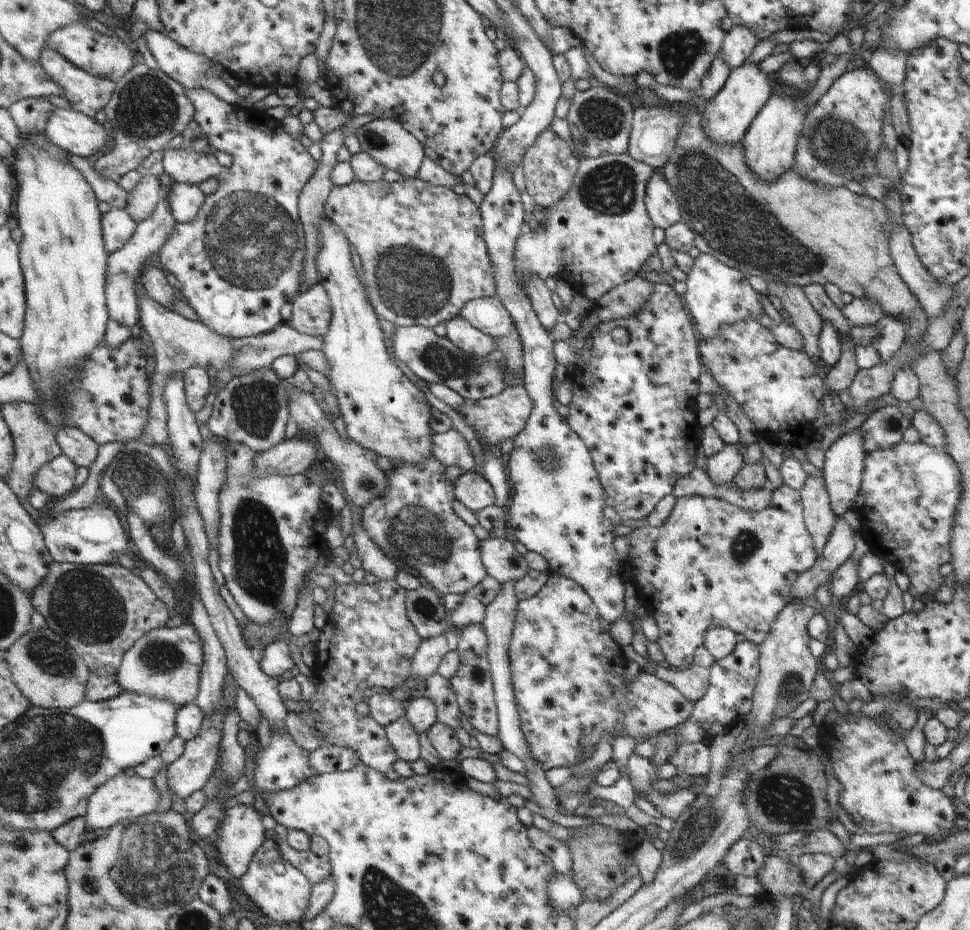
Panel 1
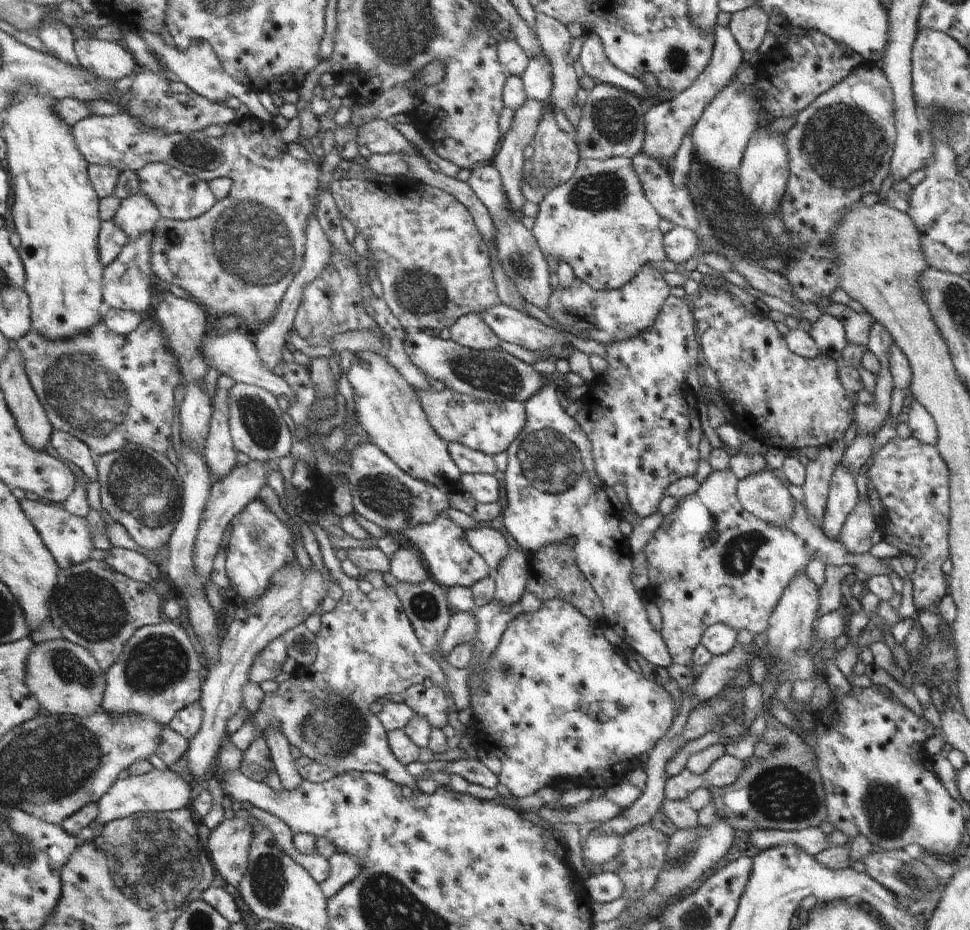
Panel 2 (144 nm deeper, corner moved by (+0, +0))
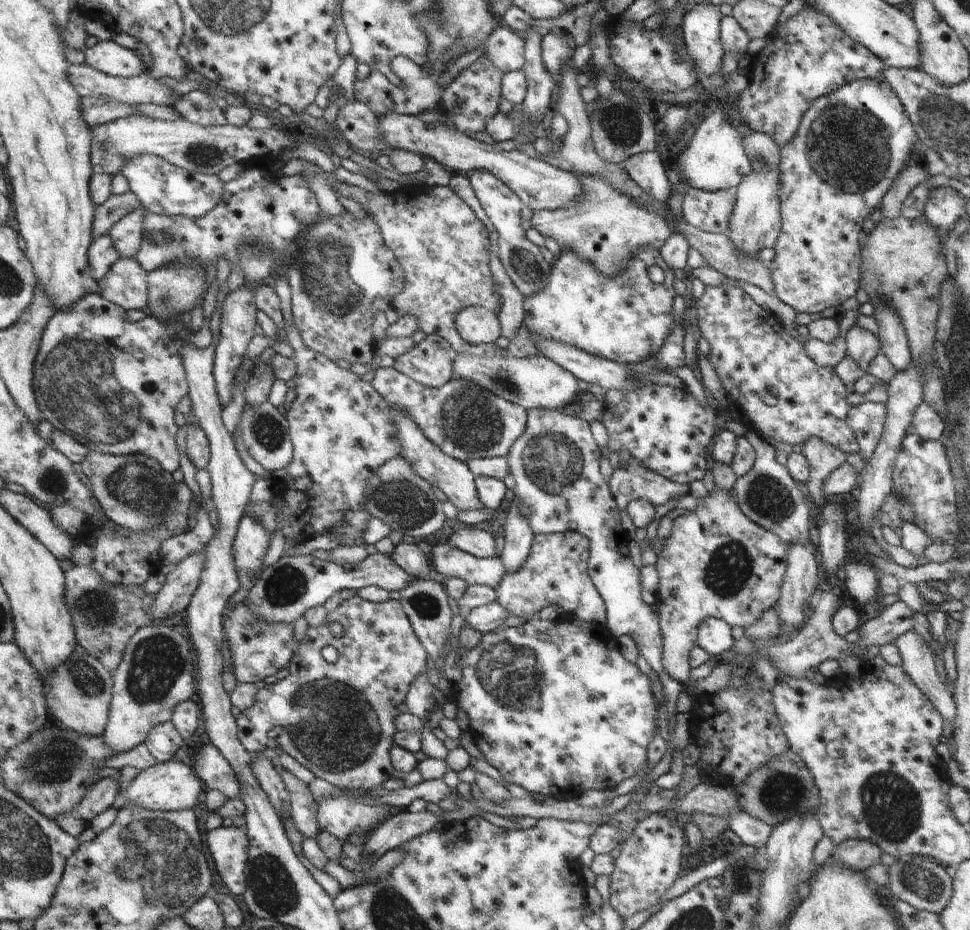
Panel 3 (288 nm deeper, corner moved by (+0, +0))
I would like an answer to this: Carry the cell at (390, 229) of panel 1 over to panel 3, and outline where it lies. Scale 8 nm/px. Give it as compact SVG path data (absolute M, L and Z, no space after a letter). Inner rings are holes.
M337 178L329 182L337 198L353 200L367 212L367 218L379 226L383 242L403 268L405 286L395 294L395 302L391 302L391 316L413 316L427 336L439 334L457 354L499 356L495 344L471 346L457 332L457 318L463 310L485 308L495 316L503 314L503 300L491 274L489 232L469 204L449 186L403 186L395 192L367 192L365 188L349 186Z

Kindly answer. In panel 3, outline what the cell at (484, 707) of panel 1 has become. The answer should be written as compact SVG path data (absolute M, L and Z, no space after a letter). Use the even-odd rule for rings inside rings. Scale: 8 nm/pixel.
M547 534L535 536L527 564L517 574L507 574L497 588L497 604L507 612L507 618L531 618L541 608L555 604L567 616L575 616L587 624L605 626L607 614L603 596L599 596L589 576L589 546L579 534Z

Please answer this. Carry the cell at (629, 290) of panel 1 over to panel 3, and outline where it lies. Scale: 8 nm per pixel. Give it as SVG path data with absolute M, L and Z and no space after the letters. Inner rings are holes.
M641 250L639 254L635 254L635 260L631 260L631 266L627 266L627 270L619 278L601 278L583 260L579 260L579 256L575 256L571 252L561 252L561 258L557 258L553 264L549 286L543 290L543 294L539 294L535 298L527 298L525 324L529 328L533 328L535 332L541 332L555 340L569 342L593 356L609 360L613 364L619 364L619 366L623 362L637 364L639 360L651 356L655 352L655 348L663 342L667 330L671 328L671 316L673 316L671 302L675 296L673 280L675 280L673 270L669 270L669 266L661 260L657 250ZM649 266L659 266L663 270L665 280L661 284L653 284L647 278Z

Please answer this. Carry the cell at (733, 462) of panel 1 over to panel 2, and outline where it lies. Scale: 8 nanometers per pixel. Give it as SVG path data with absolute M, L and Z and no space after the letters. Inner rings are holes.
M729 468L711 472L701 488L691 498L677 500L677 506L671 514L663 516L661 524L653 530L653 534L647 538L643 546L645 556L645 568L649 578L649 588L659 598L655 602L661 618L663 628L659 632L661 642L667 648L667 654L673 664L693 668L693 650L701 644L701 634L713 624L729 626L735 632L747 630L753 638L767 632L769 616L773 608L779 604L781 594L787 590L789 582L795 578L795 574L803 572L809 562L821 562L821 566L845 566L853 564L859 568L861 578L873 576L873 574L887 574L887 566L883 560L877 560L869 554L853 554L847 556L839 542L827 538L813 522L809 520L809 514L803 506L803 502L797 502L791 498L791 516L783 520L781 526L775 526L767 520L759 520L745 512L737 500L735 500L737 480Z

